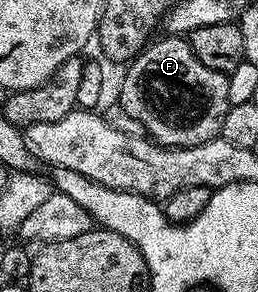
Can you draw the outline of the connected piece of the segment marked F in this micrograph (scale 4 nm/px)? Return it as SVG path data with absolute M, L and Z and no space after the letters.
M162 35L157 39L151 40L147 44L146 48L134 58L133 61L129 62L128 68L130 69L126 73L126 78L122 81L122 90L116 95L117 100L121 102L124 110L128 111L129 115L132 115L137 122L142 123L146 128L147 134L157 144L164 145L172 149L183 149L184 147L192 147L193 145L199 145L205 141L215 140L222 132L222 124L224 123L224 115L228 115L231 103L228 99L228 76L227 74L221 73L220 71L212 71L212 67L204 67L204 63L200 63L200 59L196 59L196 55L192 51L189 40L182 35Z

